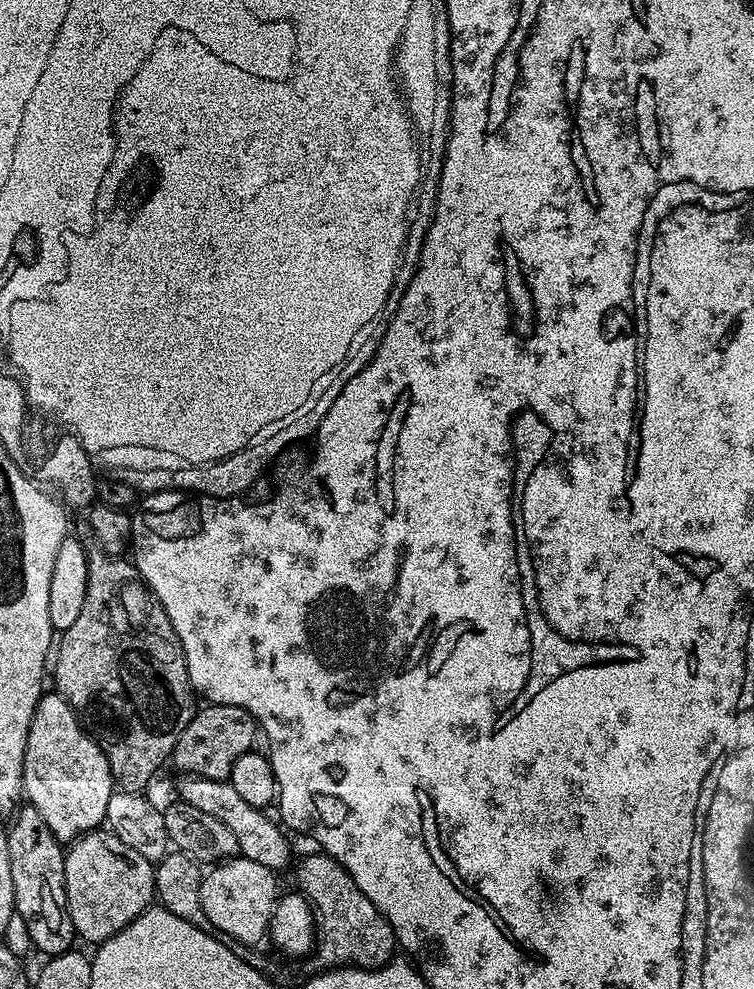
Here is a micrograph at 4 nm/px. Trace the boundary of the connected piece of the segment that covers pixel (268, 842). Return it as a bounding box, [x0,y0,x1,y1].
[176,774,293,874]

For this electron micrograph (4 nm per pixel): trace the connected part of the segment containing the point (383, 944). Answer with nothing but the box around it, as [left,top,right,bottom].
[296,854,398,970]

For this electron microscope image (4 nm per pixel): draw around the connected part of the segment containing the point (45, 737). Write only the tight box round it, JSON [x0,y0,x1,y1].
[23,690,114,842]

